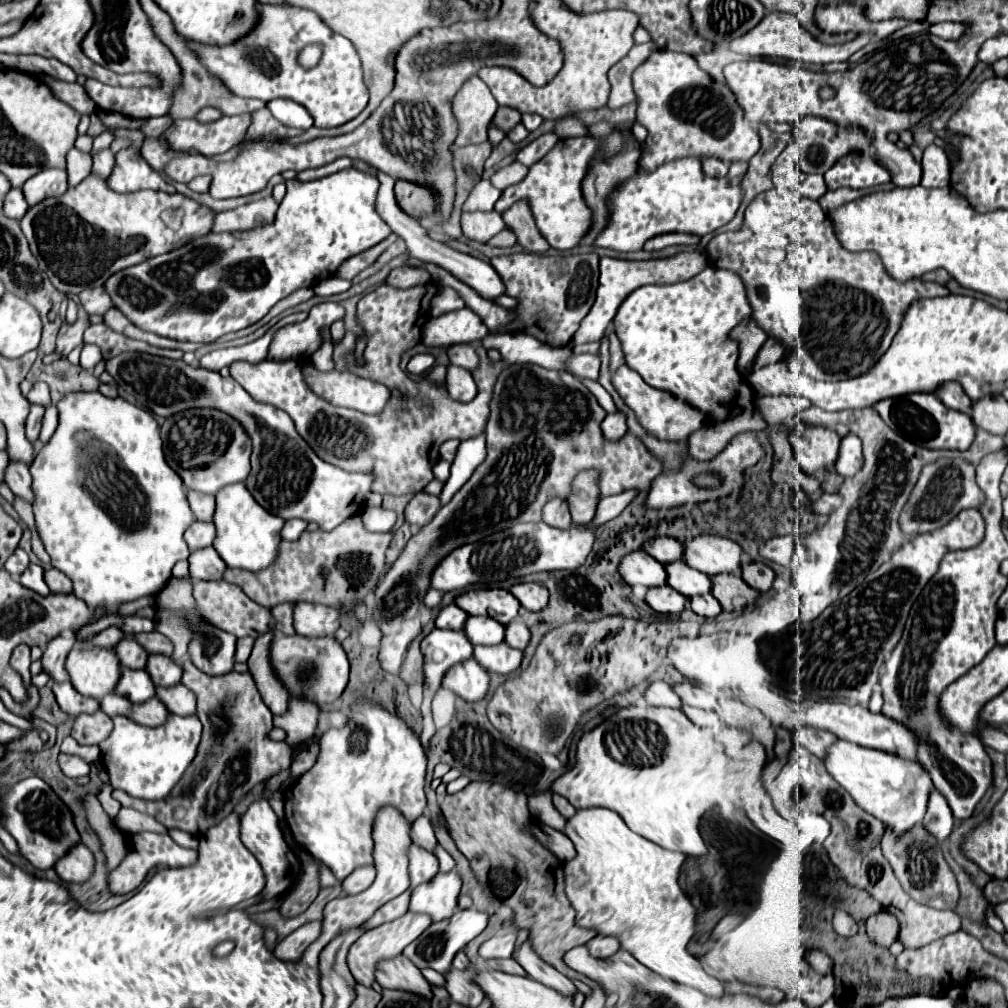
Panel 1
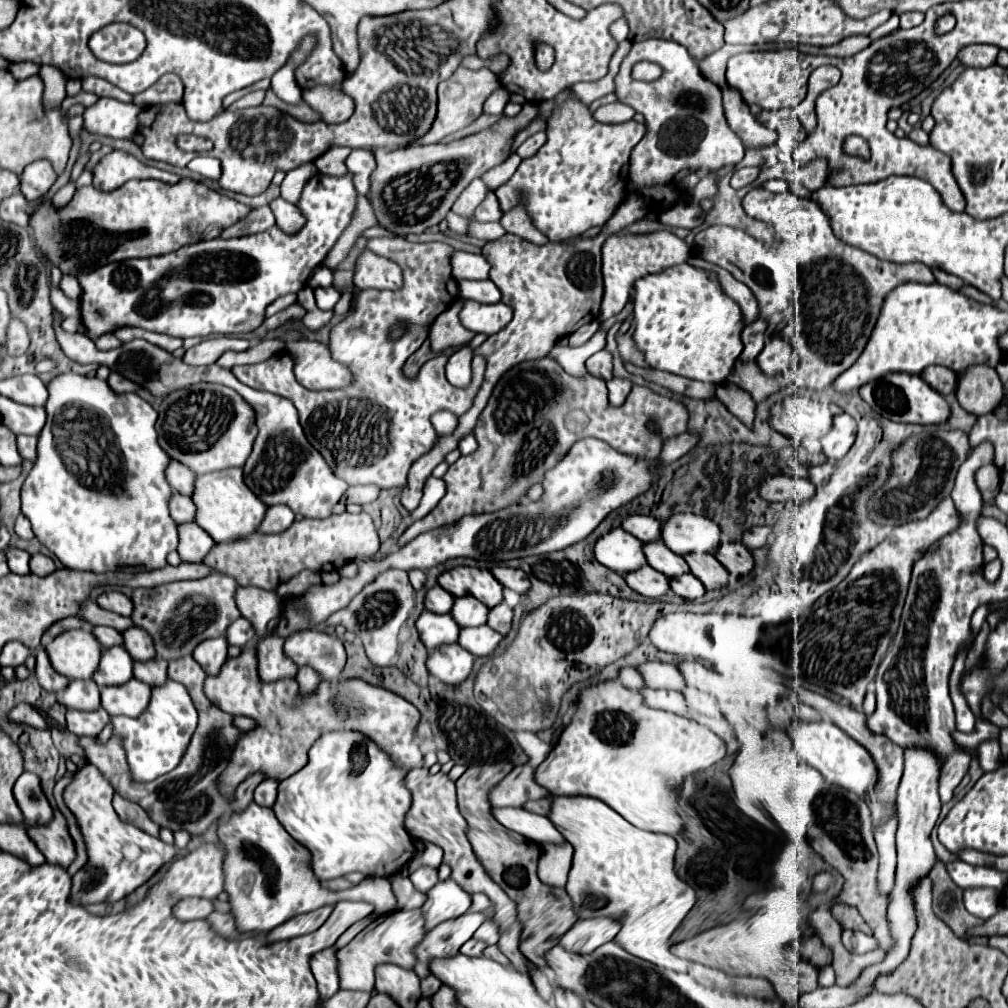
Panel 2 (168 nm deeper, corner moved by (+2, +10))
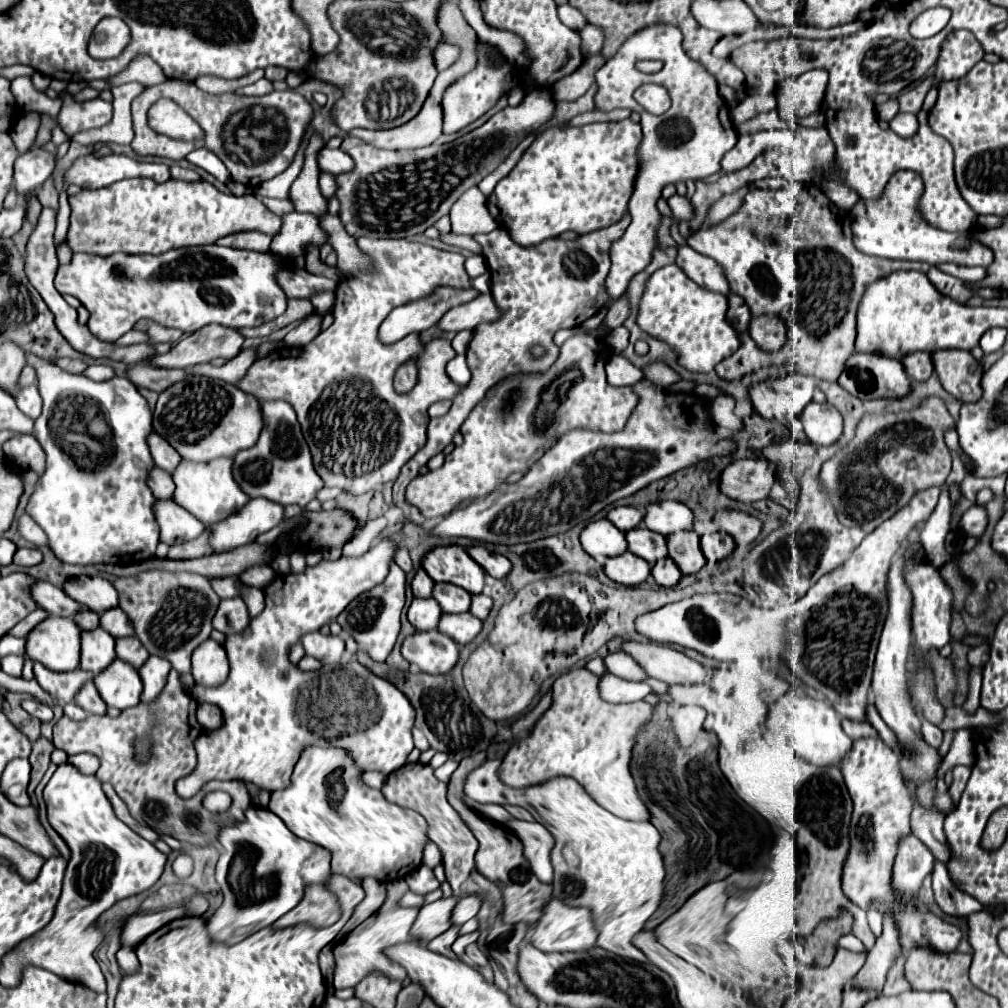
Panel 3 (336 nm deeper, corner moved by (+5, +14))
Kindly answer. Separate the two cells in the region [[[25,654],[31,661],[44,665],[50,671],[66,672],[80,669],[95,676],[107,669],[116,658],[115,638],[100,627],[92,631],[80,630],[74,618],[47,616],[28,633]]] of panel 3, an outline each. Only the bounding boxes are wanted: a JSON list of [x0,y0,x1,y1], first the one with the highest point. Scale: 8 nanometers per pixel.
[[25,616,81,671],[79,627,116,675]]

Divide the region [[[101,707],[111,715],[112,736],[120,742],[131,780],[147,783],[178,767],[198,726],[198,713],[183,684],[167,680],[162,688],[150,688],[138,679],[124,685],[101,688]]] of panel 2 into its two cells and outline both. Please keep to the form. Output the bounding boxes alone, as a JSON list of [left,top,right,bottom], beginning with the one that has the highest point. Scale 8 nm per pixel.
[[101,679,152,718],[109,680,198,783]]

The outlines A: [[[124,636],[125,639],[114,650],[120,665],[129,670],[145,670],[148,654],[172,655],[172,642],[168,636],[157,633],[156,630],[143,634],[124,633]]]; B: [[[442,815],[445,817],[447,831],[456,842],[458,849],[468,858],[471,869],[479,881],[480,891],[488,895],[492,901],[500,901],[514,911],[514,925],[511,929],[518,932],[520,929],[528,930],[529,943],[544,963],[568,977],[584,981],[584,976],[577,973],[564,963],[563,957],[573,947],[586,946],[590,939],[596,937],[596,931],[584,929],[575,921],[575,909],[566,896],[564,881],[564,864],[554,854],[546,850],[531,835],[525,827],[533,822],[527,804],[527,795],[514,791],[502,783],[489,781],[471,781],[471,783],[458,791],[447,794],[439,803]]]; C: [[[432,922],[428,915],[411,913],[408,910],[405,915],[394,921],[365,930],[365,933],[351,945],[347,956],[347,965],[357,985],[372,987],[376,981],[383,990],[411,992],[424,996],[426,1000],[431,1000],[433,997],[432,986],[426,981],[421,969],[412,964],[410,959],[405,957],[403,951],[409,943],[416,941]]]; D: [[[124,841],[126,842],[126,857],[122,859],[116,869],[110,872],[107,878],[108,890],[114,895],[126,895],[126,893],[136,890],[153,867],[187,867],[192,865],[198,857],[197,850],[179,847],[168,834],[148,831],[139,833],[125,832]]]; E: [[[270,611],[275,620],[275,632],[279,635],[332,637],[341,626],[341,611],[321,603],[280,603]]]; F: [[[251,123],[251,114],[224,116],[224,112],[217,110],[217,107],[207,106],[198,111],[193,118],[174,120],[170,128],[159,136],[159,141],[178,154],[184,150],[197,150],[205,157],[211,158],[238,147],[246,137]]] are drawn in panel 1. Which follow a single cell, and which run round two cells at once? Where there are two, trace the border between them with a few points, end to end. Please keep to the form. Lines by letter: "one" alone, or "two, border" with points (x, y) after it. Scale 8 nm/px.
A: two, border (125, 638), (133, 638), (149, 653)
B: one
C: two, border (402, 954), (400, 953), (391, 958), (381, 960), (374, 969), (375, 980)
D: one
E: two, border (295, 603), (292, 610), (292, 625), (296, 633)
F: two, border (223, 116), (209, 123), (203, 123), (192, 118)

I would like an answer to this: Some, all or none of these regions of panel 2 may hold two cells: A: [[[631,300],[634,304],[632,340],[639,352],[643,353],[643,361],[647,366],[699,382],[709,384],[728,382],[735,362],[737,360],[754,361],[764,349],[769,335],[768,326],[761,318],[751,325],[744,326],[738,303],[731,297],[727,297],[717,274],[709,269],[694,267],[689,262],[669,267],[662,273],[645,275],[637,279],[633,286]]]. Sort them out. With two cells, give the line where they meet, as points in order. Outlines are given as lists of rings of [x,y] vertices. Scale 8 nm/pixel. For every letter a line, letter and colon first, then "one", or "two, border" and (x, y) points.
A: two, border (745, 326), (740, 333), (742, 348), (738, 355), (739, 359)

